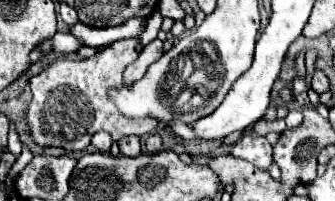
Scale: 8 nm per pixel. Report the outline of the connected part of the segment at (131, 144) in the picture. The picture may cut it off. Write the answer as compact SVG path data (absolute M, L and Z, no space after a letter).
M136 135L122 137L122 141L118 141L118 145L120 145L120 155L124 155L124 157L138 157L140 155L140 139Z

